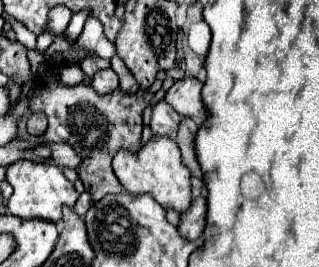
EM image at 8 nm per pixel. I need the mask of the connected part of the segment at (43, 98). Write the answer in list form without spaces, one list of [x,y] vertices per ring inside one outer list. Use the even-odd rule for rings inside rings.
[[[50,64],[42,81],[47,82],[35,89],[31,97],[31,113],[43,111],[49,119],[49,127],[43,135],[33,137],[27,133],[27,129],[21,129],[21,139],[29,143],[69,143],[75,153],[81,157],[81,165],[77,167],[79,179],[83,181],[85,189],[91,193],[93,201],[103,199],[109,193],[121,193],[123,187],[117,181],[111,161],[119,149],[127,149],[131,153],[137,153],[141,149],[141,131],[143,131],[143,111],[151,101],[151,91],[139,89],[135,95],[123,93],[119,89],[99,95],[91,85],[79,83],[79,85],[63,85],[58,77],[61,65],[55,67]]]

